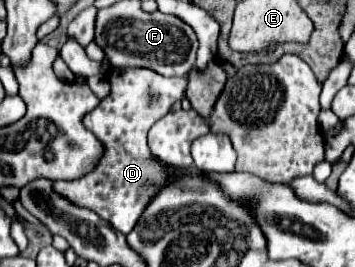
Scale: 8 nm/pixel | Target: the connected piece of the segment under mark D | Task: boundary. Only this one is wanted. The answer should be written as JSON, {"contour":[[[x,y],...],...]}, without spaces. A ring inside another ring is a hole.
{"contour":[[[109,65],[107,81],[111,85],[109,95],[99,101],[99,107],[83,117],[83,125],[103,143],[103,157],[83,177],[73,181],[55,181],[53,187],[73,203],[93,209],[101,219],[127,235],[139,221],[139,215],[147,209],[147,203],[151,203],[167,183],[175,181],[175,167],[163,163],[151,153],[147,133],[159,117],[167,115],[171,107],[185,97],[187,79],[163,77],[147,67],[127,69]]]}

